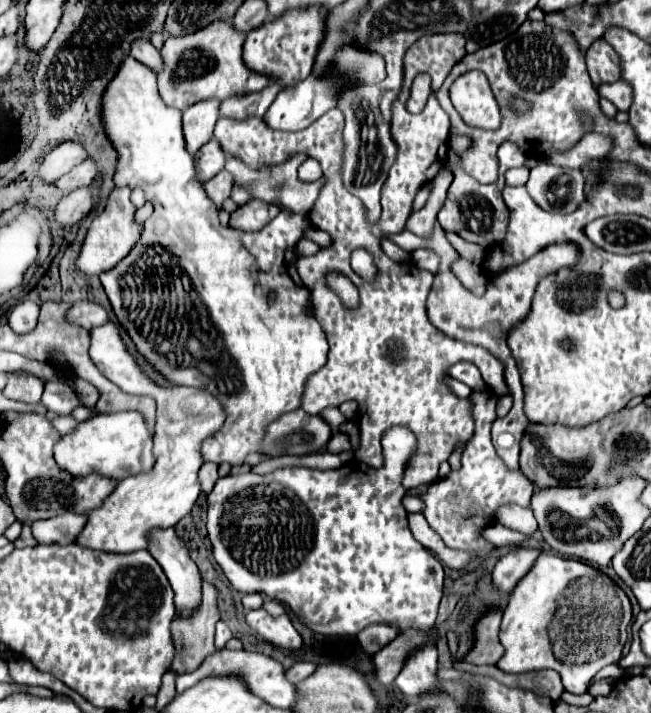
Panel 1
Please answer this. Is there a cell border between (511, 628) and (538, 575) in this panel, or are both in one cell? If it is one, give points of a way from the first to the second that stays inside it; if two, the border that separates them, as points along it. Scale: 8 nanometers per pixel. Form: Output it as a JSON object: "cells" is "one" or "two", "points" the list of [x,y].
{"cells":"one","points":[[534,601]]}

